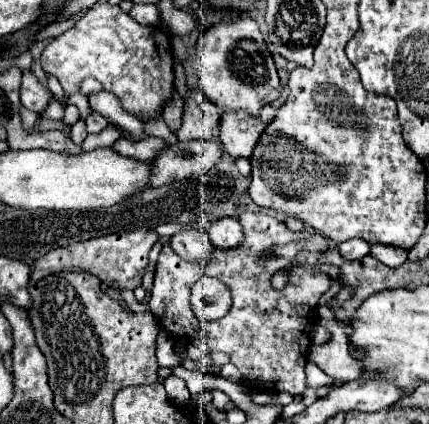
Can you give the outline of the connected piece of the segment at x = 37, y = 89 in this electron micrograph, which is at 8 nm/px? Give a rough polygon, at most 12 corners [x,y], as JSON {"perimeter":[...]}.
{"perimeter":[[23,71],[21,103],[41,113],[53,93],[39,83],[33,71]]}

